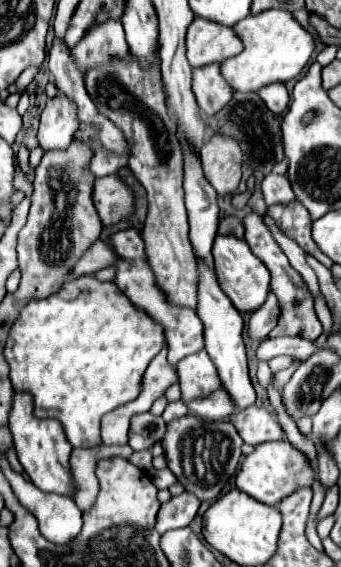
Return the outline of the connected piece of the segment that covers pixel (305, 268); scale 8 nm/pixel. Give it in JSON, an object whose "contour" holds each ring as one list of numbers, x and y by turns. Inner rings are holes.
{"contour":[[265,216,265,224,269,226,269,230,271,230,271,234,273,234,273,238,275,238,275,242,281,246,281,250,285,252,285,256,289,258,289,262,291,262,291,266,303,276,303,280,305,280,305,284,307,284,307,288,309,288,309,292,317,298,317,296,321,296,321,292,319,292,319,284,317,284,317,276,313,274,313,270,309,268,309,264,305,262,305,252,293,242,293,240,289,240,277,226,275,226,275,222,271,220,271,216]]}

